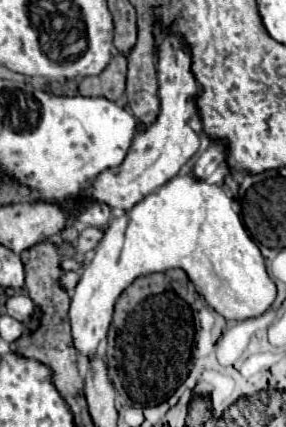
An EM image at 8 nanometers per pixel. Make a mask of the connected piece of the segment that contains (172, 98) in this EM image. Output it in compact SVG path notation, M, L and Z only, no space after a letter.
M165 35L159 41L157 57L159 57L157 77L161 99L161 113L157 121L151 127L136 133L125 161L117 169L107 169L91 183L91 197L95 201L103 201L109 207L119 207L123 211L129 211L145 195L149 195L151 191L173 179L179 173L179 169L199 149L199 135L203 131L201 117L195 107L195 97L199 95L201 89L191 73L189 51L183 49L179 37Z

